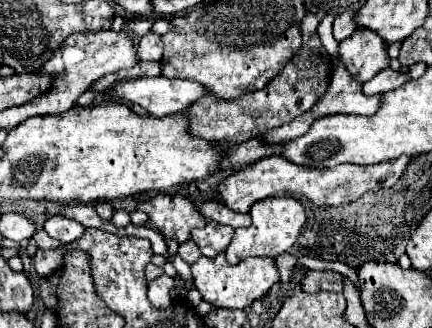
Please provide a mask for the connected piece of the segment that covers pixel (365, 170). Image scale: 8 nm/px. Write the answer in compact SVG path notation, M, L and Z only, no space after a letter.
M272 155L224 179L222 185L218 187L218 199L228 207L232 207L234 211L242 213L248 213L250 207L260 199L284 193L306 195L314 205L344 205L360 199L366 191L380 191L394 187L394 183L404 175L410 161L412 157L402 155L398 159L382 161L376 165L336 165L332 169L306 169L296 163L290 163L282 155Z

